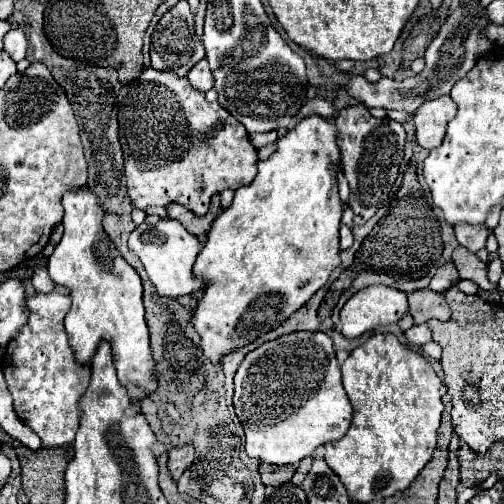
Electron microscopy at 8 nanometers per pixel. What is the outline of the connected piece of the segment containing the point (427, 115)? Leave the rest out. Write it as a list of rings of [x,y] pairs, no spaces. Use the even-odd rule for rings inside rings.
[[[450,96],[424,102],[414,114],[416,140],[422,148],[438,148],[446,134],[446,124],[456,116],[456,104]]]

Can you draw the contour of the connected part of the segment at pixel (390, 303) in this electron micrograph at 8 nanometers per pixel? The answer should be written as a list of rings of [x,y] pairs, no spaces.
[[[372,284],[358,290],[342,308],[342,334],[358,338],[360,334],[398,322],[408,312],[408,300],[402,290]]]

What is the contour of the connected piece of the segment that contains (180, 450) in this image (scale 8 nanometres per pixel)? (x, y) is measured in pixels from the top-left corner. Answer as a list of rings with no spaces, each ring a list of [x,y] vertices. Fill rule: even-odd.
[[[184,444],[184,446],[174,446],[168,452],[168,468],[174,480],[178,480],[182,476],[182,472],[194,462],[194,448],[192,444]]]

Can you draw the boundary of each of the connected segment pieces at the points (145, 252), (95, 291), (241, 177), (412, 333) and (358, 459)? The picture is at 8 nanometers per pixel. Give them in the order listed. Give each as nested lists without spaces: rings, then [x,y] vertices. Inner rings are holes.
[[[160,220],[158,224],[140,224],[128,238],[128,248],[140,258],[140,262],[146,268],[146,274],[150,276],[152,284],[156,286],[160,296],[178,298],[184,294],[194,294],[202,288],[206,288],[206,280],[200,280],[194,276],[192,266],[202,250],[202,242],[198,236],[190,234],[178,220]]]
[[[80,188],[80,192],[66,192],[62,206],[64,234],[48,260],[48,270],[56,284],[68,286],[70,290],[66,334],[74,360],[82,366],[90,366],[100,342],[106,340],[112,346],[118,378],[130,392],[130,414],[138,414],[140,402],[158,388],[158,372],[150,352],[148,326],[144,318],[142,280],[138,272],[120,256],[112,240],[108,240],[108,234],[102,228],[104,210],[98,206],[96,196],[88,188]]]
[[[144,68],[142,74],[136,80],[132,80],[130,84],[124,84],[122,86],[122,90],[116,96],[116,108],[118,108],[118,124],[120,124],[120,144],[122,144],[122,150],[124,150],[124,166],[126,166],[124,174],[126,174],[128,194],[132,198],[132,204],[138,210],[146,210],[150,206],[168,206],[168,204],[174,204],[176,202],[176,204],[182,204],[188,210],[192,210],[196,216],[204,216],[208,212],[210,198],[214,194],[220,194],[226,188],[238,190],[240,186],[246,186],[246,184],[250,184],[256,178],[256,172],[258,172],[256,170],[258,154],[256,154],[256,148],[250,144],[250,138],[248,138],[246,128],[238,120],[234,120],[234,116],[230,112],[226,112],[218,102],[208,102],[202,92],[196,92],[190,86],[188,78],[180,78],[174,72],[160,72],[160,70],[154,70],[154,68]]]
[[[420,324],[420,326],[412,326],[410,330],[406,330],[406,338],[408,338],[408,342],[412,342],[416,346],[424,346],[426,342],[432,340],[432,332],[430,332],[428,324]]]
[[[376,332],[364,344],[360,344],[356,350],[352,350],[350,356],[344,360],[344,364],[342,364],[342,380],[344,380],[344,388],[346,388],[346,394],[350,398],[350,404],[354,408],[354,418],[352,418],[350,430],[346,432],[344,438],[324,444],[324,460],[326,460],[326,464],[340,476],[340,480],[346,486],[348,494],[356,502],[384,500],[384,498],[388,498],[388,496],[392,496],[392,494],[396,494],[400,490],[406,490],[410,486],[410,482],[418,476],[418,472],[428,464],[428,460],[432,458],[432,452],[436,450],[436,434],[438,434],[438,428],[440,428],[440,414],[442,414],[442,382],[440,382],[440,378],[436,376],[436,372],[432,370],[432,366],[426,362],[426,358],[422,354],[418,354],[412,348],[400,344],[394,334]]]

